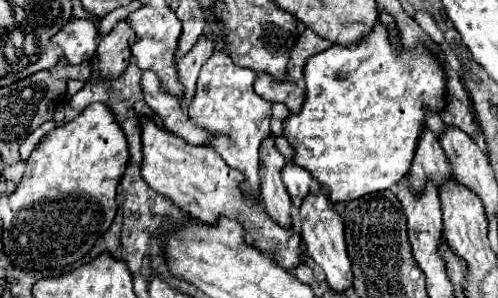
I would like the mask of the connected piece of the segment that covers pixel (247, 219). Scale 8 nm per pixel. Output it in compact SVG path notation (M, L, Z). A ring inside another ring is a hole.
M146 117L142 119L142 145L144 145L142 177L154 191L170 197L190 217L206 225L216 225L222 215L240 221L246 227L248 241L252 241L256 247L268 253L274 253L276 261L284 269L292 269L304 263L304 249L300 249L302 247L300 233L294 231L292 227L280 227L276 221L272 221L272 217L266 213L258 199L244 197L240 189L242 187L240 183L244 181L242 173L228 167L214 149L194 147L184 139L176 137L174 133L160 129L154 121Z

